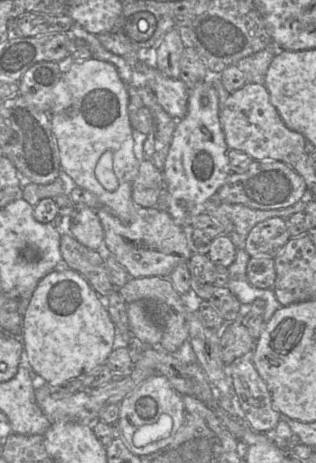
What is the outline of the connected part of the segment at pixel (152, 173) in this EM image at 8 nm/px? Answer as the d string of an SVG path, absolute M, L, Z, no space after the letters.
M151 160L139 162L138 171L132 179L132 200L137 207L156 207L159 193L165 186L162 172Z

